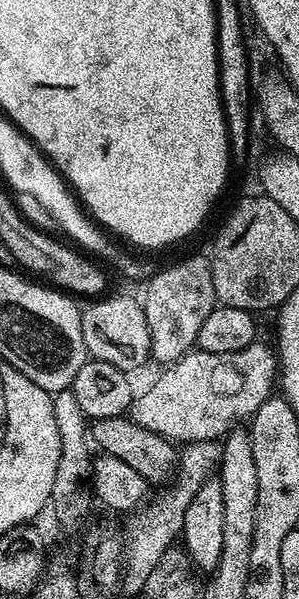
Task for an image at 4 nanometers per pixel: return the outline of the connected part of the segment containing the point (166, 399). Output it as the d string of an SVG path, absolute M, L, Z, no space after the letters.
M256 341L241 351L228 353L210 353L196 348L162 372L140 397L138 394L132 400L131 420L172 443L218 442L238 426L235 424L242 417L254 417L257 407L272 396L279 359L273 347Z

